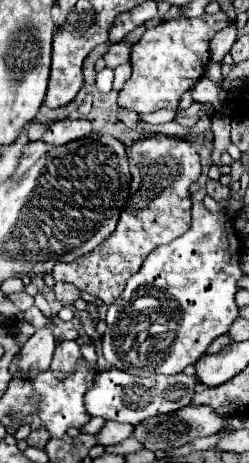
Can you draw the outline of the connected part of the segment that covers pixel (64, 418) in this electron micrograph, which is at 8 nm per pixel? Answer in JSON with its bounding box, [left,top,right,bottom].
[32,361,96,437]

